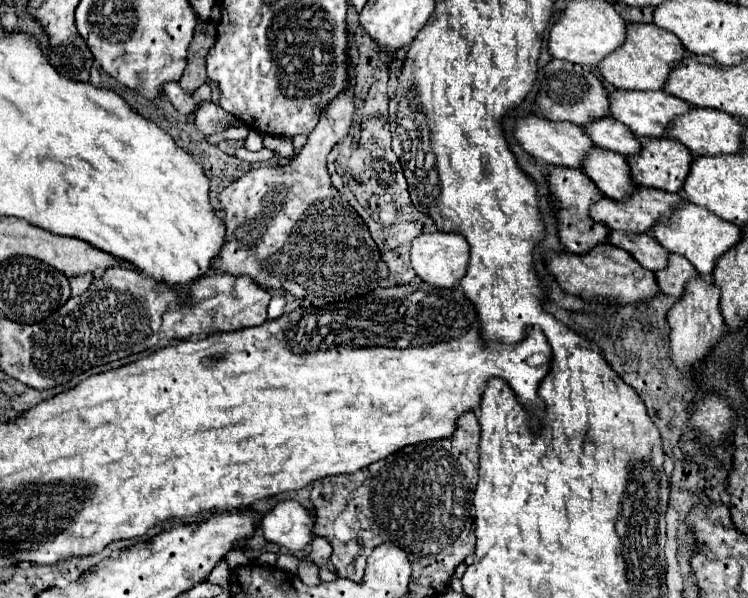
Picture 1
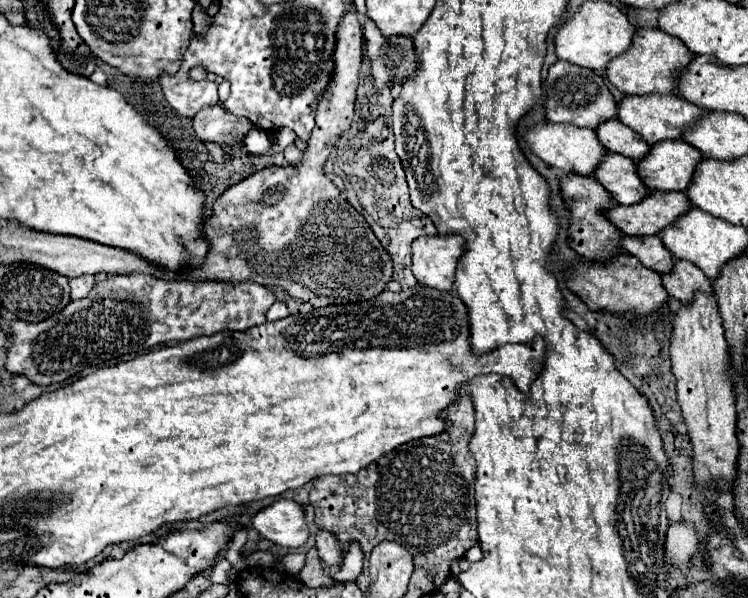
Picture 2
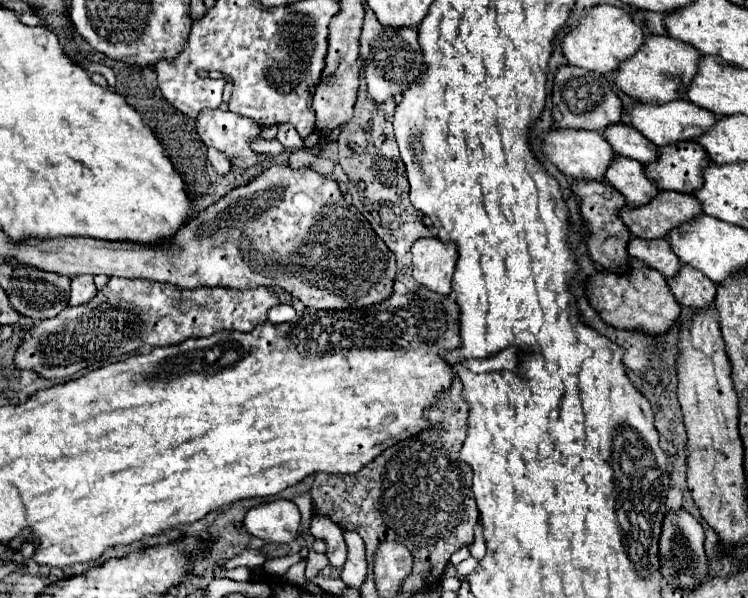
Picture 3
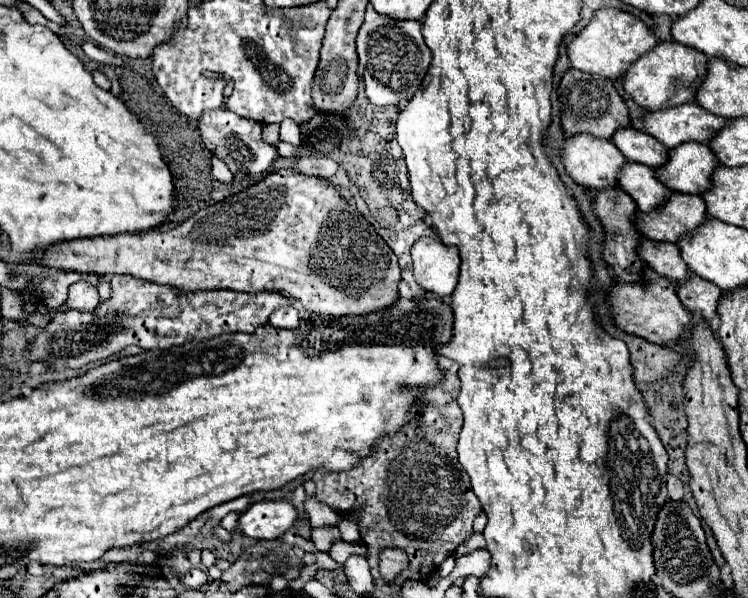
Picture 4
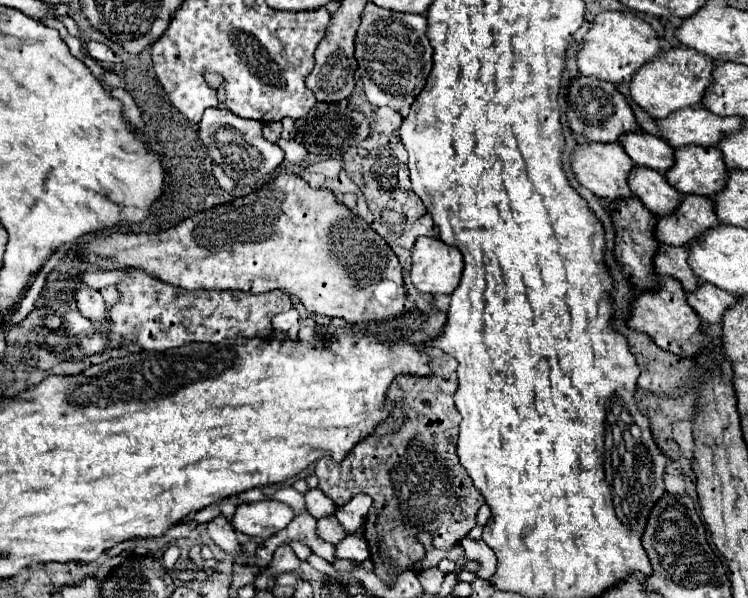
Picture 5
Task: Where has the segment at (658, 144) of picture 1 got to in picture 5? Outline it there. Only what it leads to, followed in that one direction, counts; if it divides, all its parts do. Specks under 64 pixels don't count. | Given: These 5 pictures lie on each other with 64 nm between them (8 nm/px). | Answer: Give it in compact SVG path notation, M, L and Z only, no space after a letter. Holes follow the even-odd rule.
M688 146L676 150L676 164L666 172L666 180L684 194L714 198L728 182L728 168L716 146Z

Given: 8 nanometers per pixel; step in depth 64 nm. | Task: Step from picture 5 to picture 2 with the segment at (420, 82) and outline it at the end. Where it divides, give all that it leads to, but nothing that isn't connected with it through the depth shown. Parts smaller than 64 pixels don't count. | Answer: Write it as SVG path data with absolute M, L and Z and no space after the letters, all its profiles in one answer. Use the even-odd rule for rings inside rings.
M364 10L364 54L370 58L370 76L376 92L382 92L384 88L390 88L392 84L402 84L406 78L414 76L418 70L418 56L416 48L410 36L380 36L380 28L368 18Z

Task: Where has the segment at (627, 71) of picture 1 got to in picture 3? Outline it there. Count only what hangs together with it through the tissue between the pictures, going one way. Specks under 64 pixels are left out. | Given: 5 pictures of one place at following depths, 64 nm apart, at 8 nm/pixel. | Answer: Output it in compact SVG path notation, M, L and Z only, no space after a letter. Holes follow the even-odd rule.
M646 36L640 52L624 62L616 70L616 84L622 92L632 96L644 104L666 104L672 100L686 98L686 90L696 76L696 68L700 64L700 52L680 40L670 36Z

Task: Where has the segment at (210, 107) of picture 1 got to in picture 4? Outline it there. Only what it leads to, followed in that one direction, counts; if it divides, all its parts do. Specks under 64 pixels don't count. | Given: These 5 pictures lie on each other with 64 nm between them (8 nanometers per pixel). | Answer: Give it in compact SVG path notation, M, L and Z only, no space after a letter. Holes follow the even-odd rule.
M216 108L216 110L204 112L202 118L198 120L198 128L200 128L202 142L206 144L206 148L216 158L220 158L230 168L230 172L236 178L252 176L252 178L260 180L260 178L264 178L268 174L272 162L280 156L278 150L276 150L276 146L272 146L272 144L268 144L268 142L262 140L262 126L258 122L242 118L242 116L236 116L234 112L230 112L226 108L224 110ZM238 150L244 150L244 152L238 152Z

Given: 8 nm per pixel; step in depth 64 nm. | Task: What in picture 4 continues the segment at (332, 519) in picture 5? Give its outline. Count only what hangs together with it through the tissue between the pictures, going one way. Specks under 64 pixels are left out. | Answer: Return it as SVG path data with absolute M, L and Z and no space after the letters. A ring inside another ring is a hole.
M320 526L320 528L312 528L312 540L316 544L318 550L330 550L330 546L340 540L340 530L338 526Z

